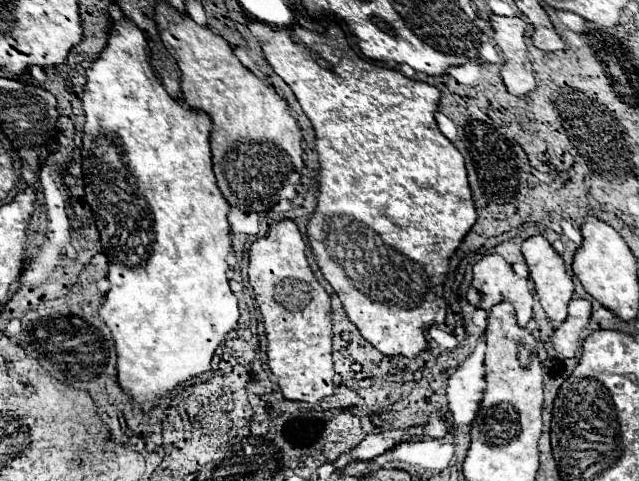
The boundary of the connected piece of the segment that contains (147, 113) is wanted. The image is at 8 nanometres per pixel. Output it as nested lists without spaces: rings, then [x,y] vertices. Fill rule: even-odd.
[[[123,18],[121,22],[117,22],[109,28],[107,48],[99,54],[99,58],[87,70],[87,84],[85,84],[85,92],[81,98],[85,118],[87,118],[85,128],[83,128],[81,156],[83,156],[83,174],[85,174],[85,178],[83,178],[85,180],[85,198],[87,198],[89,206],[93,208],[97,230],[99,230],[101,242],[103,242],[103,252],[109,256],[109,264],[111,264],[109,274],[107,274],[111,280],[111,290],[105,294],[105,302],[101,306],[101,318],[105,320],[105,324],[111,328],[111,332],[115,336],[117,356],[119,356],[117,374],[119,374],[121,386],[133,398],[135,406],[143,408],[143,412],[149,414],[153,404],[159,400],[159,396],[165,396],[177,384],[187,382],[195,376],[205,374],[207,370],[211,370],[211,358],[213,358],[215,350],[219,348],[223,338],[231,330],[235,330],[235,326],[239,322],[239,308],[237,308],[237,298],[235,298],[235,294],[229,286],[229,278],[227,278],[229,266],[227,266],[225,258],[227,258],[227,254],[233,252],[231,238],[229,238],[231,226],[227,220],[231,206],[225,200],[225,196],[221,194],[217,180],[215,180],[215,172],[213,172],[211,144],[209,144],[209,134],[211,134],[211,126],[213,126],[211,116],[201,110],[193,110],[189,104],[167,94],[167,90],[159,82],[157,72],[153,70],[153,66],[149,62],[145,44],[147,44],[145,34],[129,18]]]

